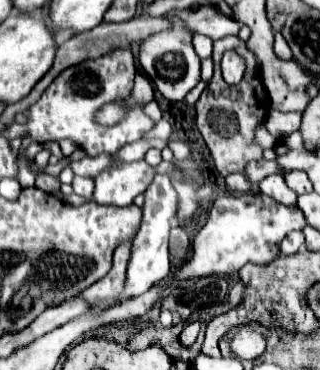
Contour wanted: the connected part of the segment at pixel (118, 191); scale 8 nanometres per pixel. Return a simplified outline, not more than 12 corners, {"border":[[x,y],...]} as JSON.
{"border":[[112,161],[94,179],[98,205],[132,205],[154,173],[170,175],[146,161]]}

